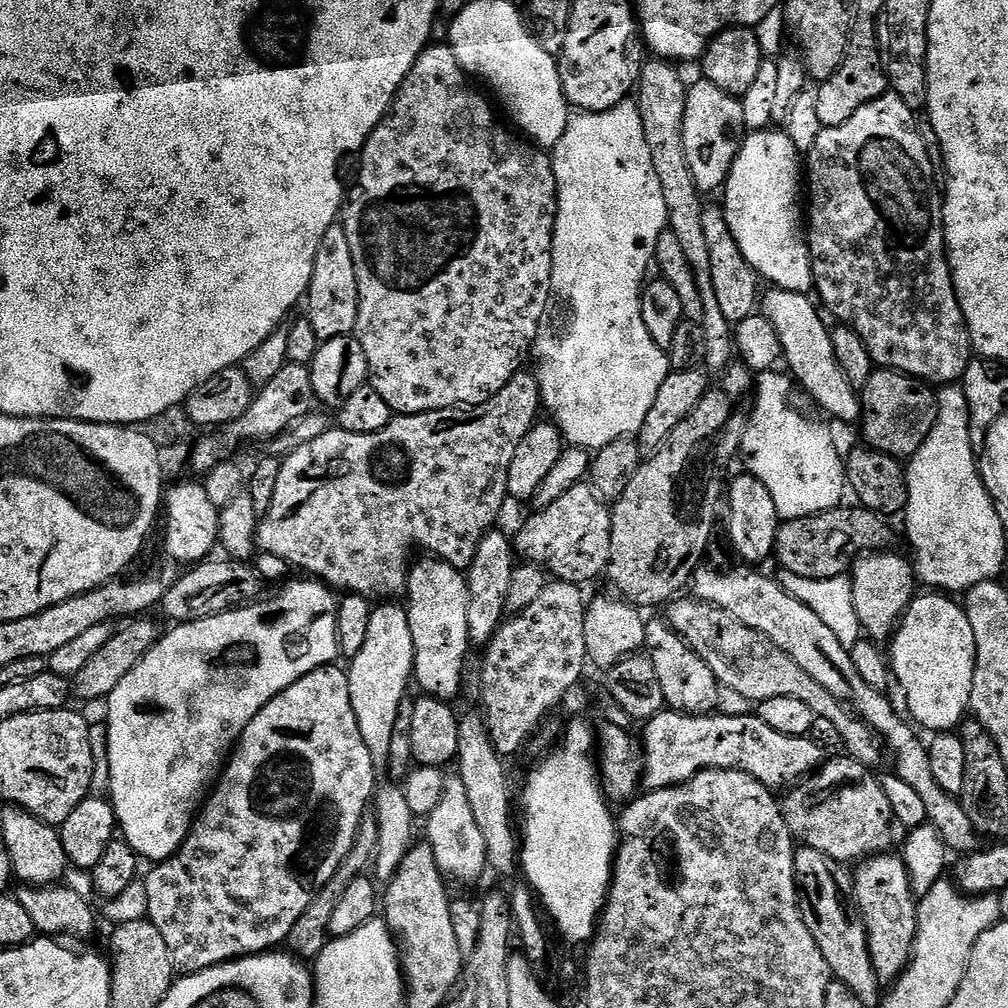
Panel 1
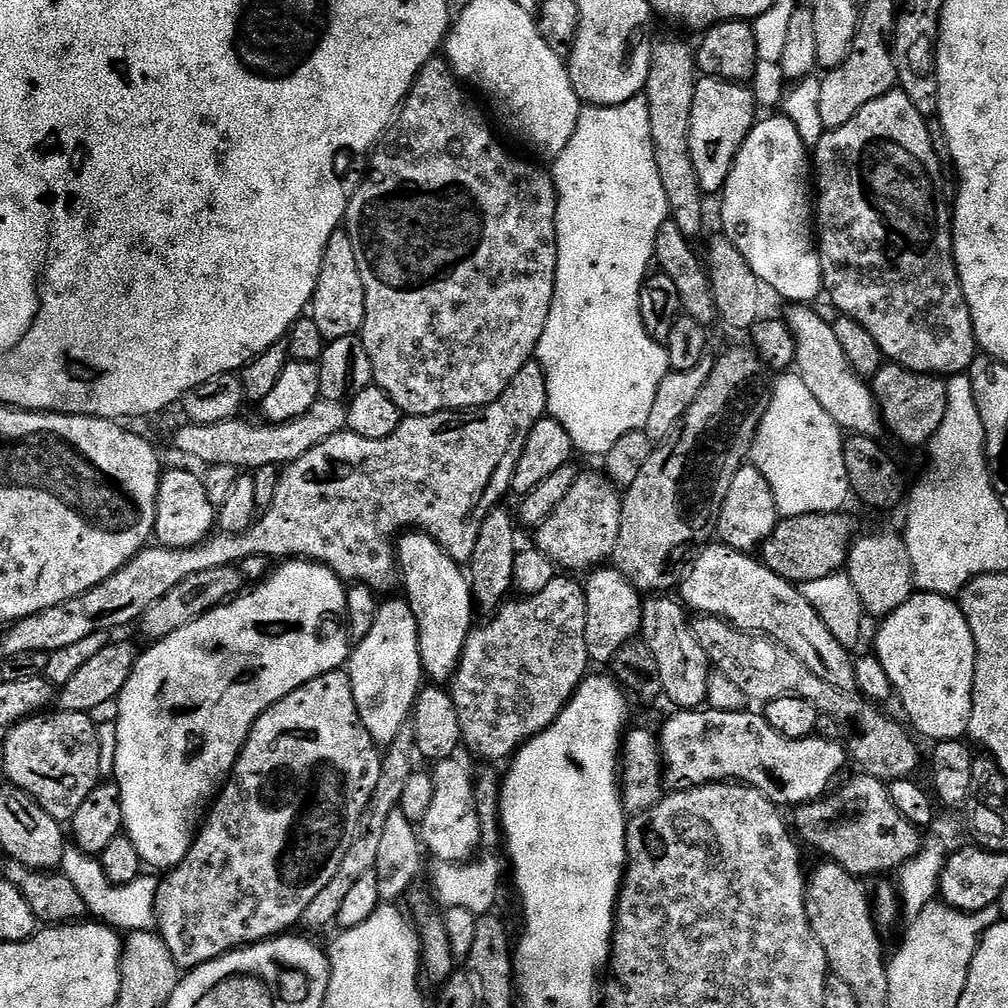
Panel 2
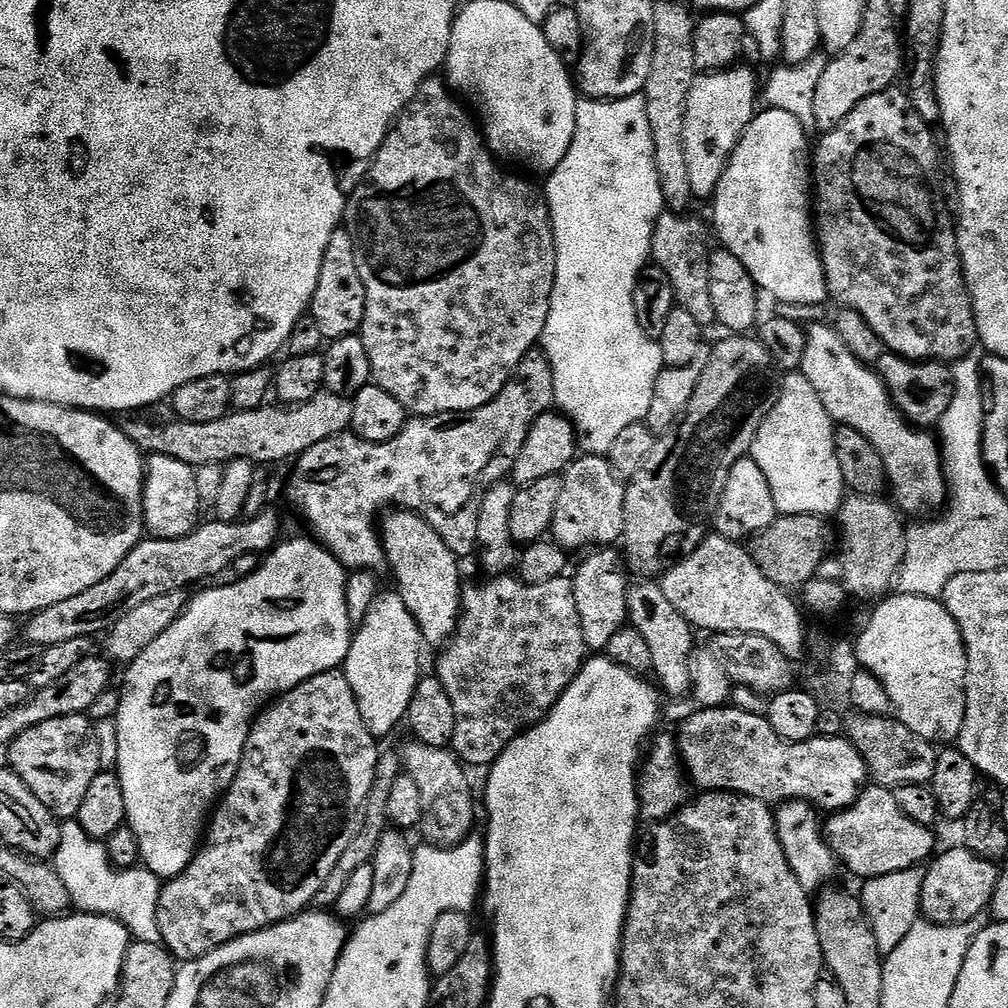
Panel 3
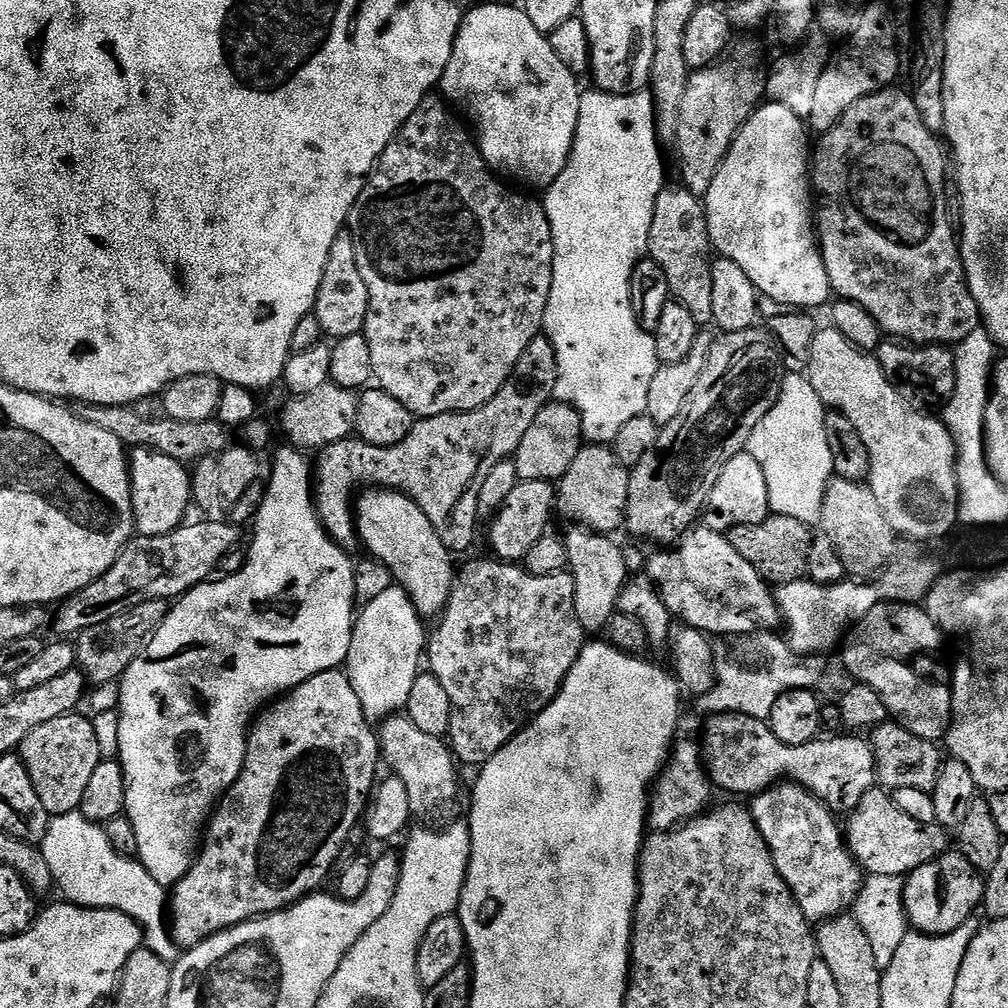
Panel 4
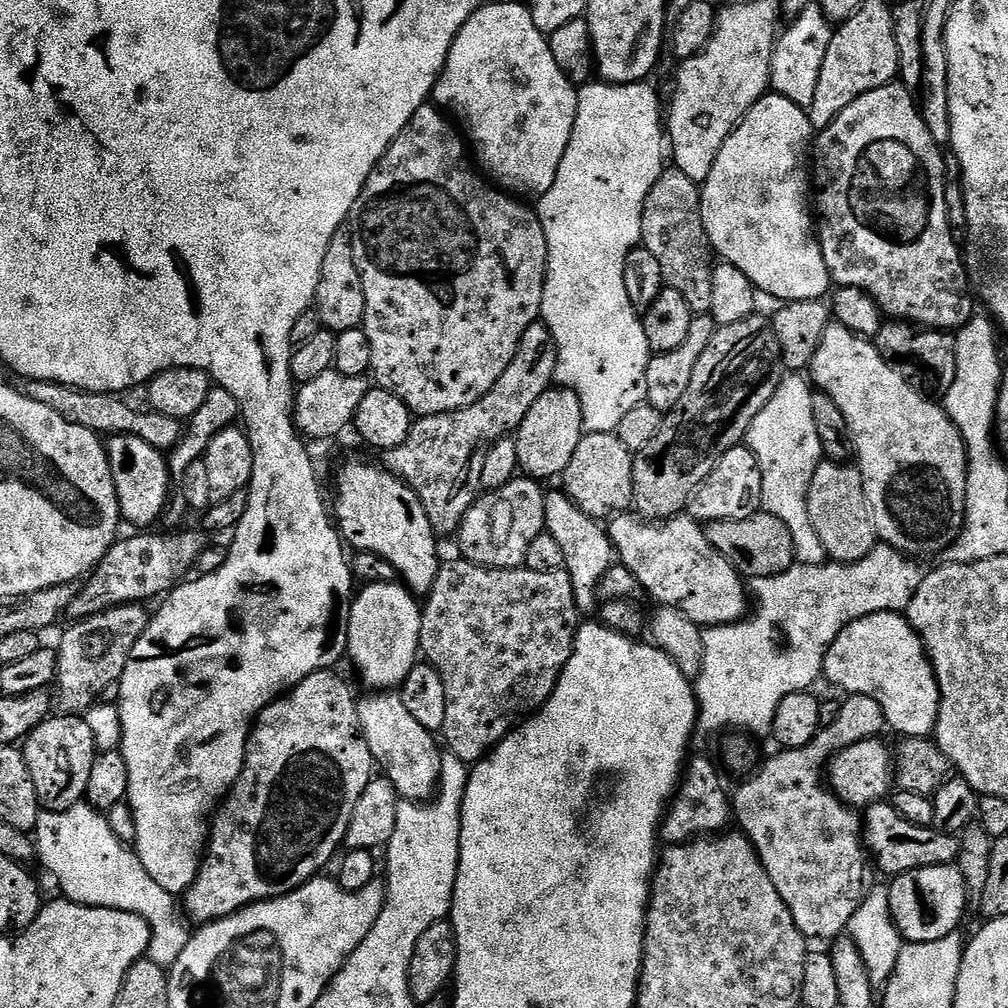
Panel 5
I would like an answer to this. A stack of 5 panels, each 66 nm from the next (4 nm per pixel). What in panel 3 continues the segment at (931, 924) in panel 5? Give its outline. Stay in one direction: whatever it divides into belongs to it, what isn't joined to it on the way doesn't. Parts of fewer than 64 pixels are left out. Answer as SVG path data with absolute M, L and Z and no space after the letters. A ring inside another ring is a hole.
M963 846L942 852L927 865L924 872L921 913L933 924L965 924L983 917L983 912L985 915L989 911L994 898L994 886L998 886L1000 870L997 861L982 858Z

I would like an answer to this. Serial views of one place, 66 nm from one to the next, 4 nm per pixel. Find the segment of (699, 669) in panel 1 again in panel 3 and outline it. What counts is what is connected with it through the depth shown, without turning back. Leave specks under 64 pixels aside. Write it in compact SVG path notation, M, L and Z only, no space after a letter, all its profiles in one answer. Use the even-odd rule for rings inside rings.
M648 578L636 583L628 589L628 624L636 628L650 646L650 655L654 661L652 672L660 679L659 687L672 696L687 697L692 686L690 658L694 651L693 626L686 622L686 618L682 618L682 614L678 614L678 610L674 610L674 605L670 598L666 598L659 582Z

